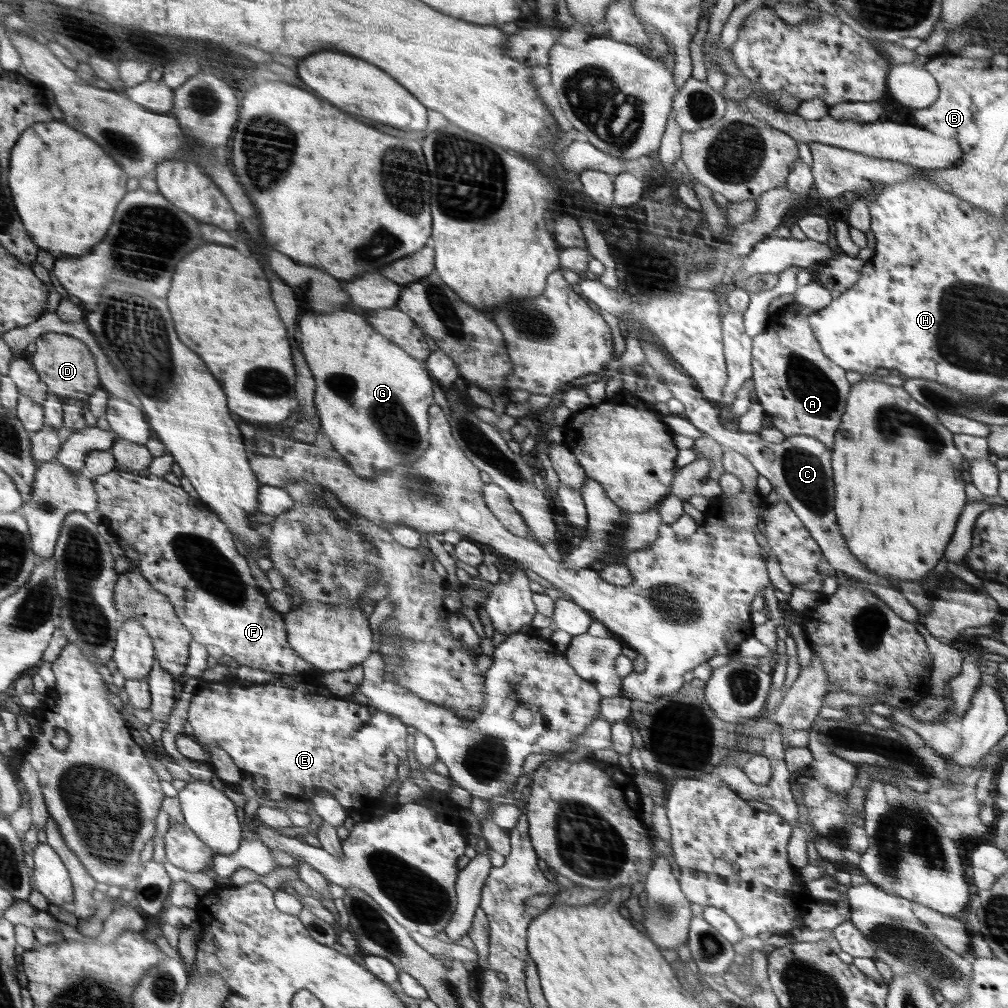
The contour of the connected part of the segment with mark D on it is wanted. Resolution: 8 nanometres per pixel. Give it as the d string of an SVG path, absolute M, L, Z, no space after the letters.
M47 333L40 337L35 344L37 350L35 354L30 356L34 367L36 368L36 371L40 373L42 381L48 384L51 392L58 395L59 398L62 398L65 404L68 399L76 399L81 401L86 400L86 396L92 398L94 397L94 394L96 394L96 391L103 386L101 373L98 368L98 362L96 361L96 358L94 358L94 354L86 342L82 342L79 338L66 334Z

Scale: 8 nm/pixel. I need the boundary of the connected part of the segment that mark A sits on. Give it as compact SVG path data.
M797 306L778 312L776 320L768 323L763 334L753 337L753 377L757 401L772 419L773 427L778 428L786 437L806 435L817 438L822 444L832 448L836 434L840 430L842 416L848 406L852 386L844 368L834 364L826 357L816 338L808 316L800 315Z

